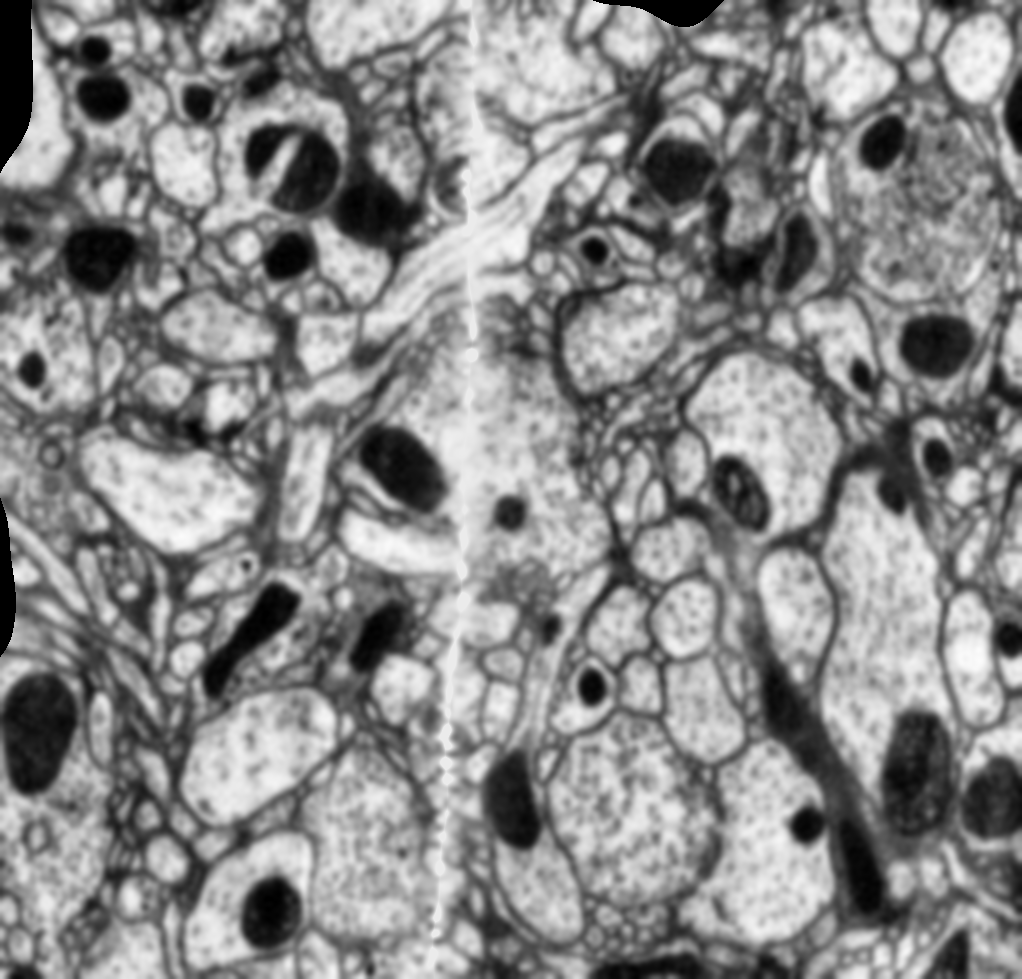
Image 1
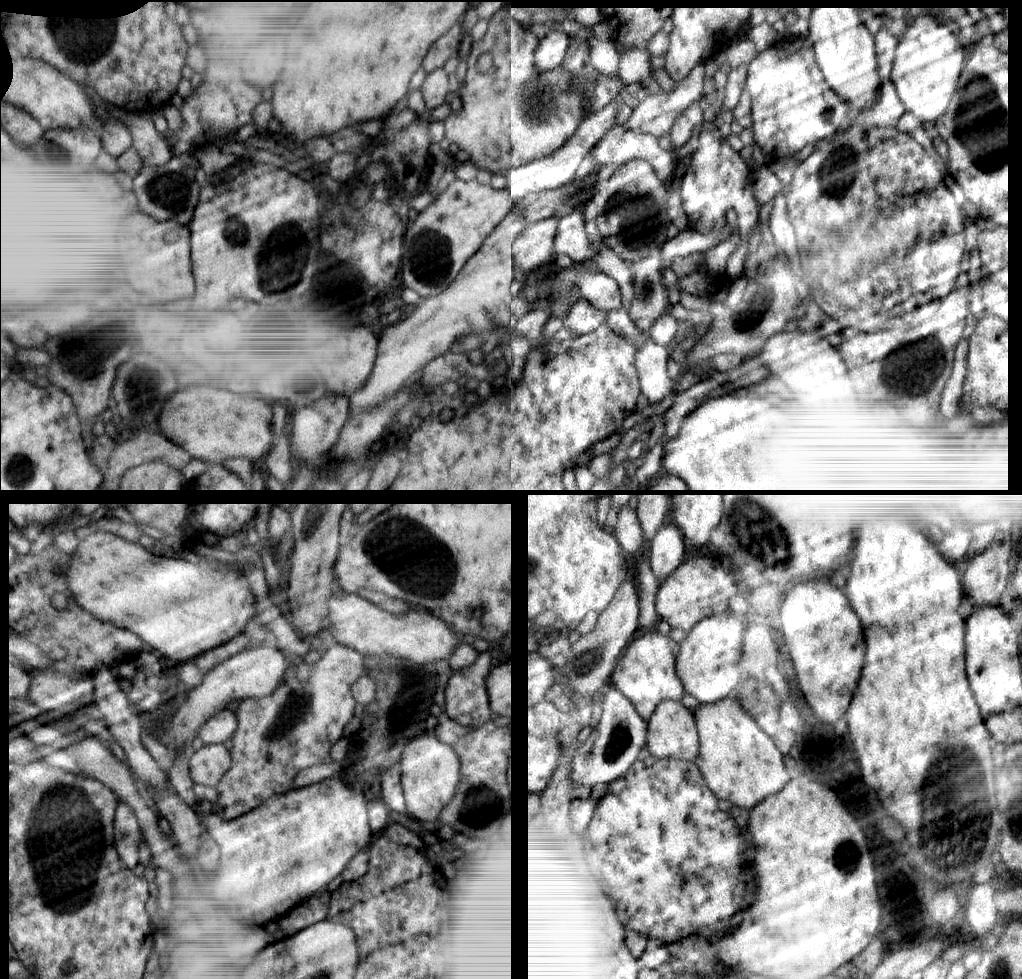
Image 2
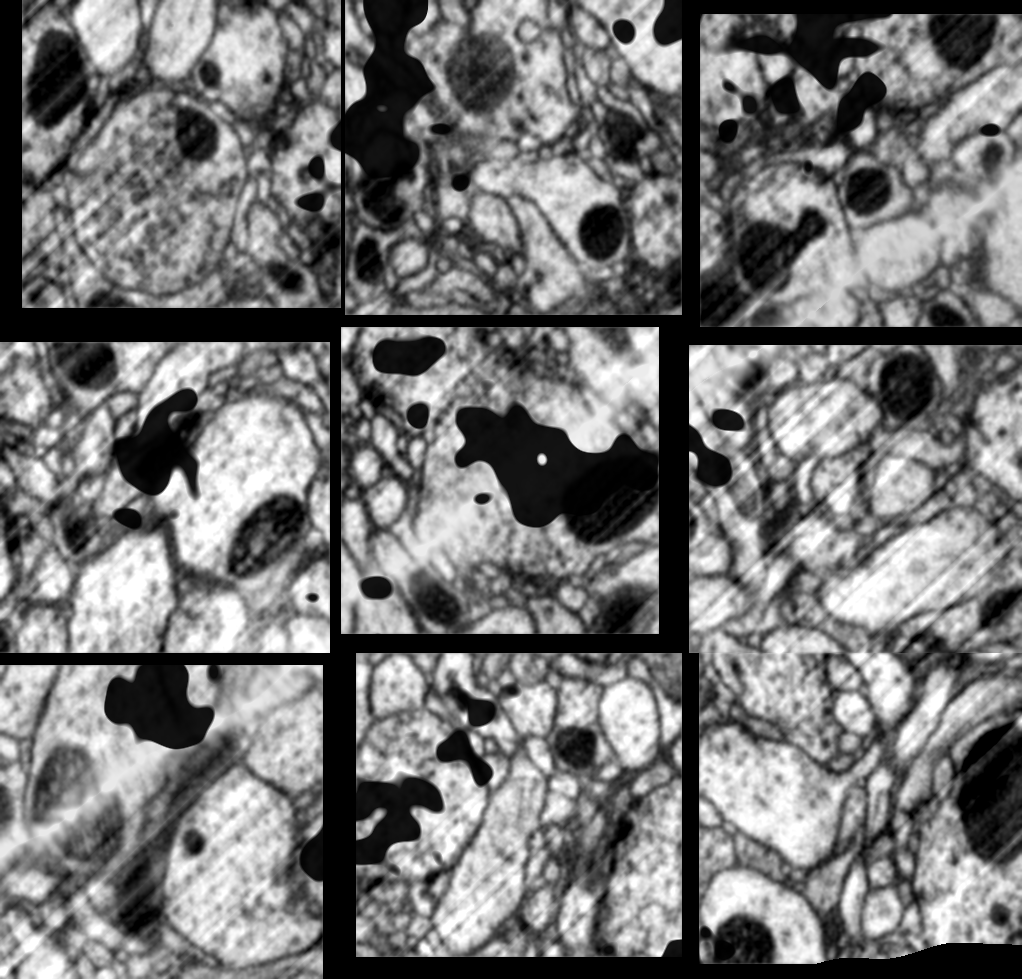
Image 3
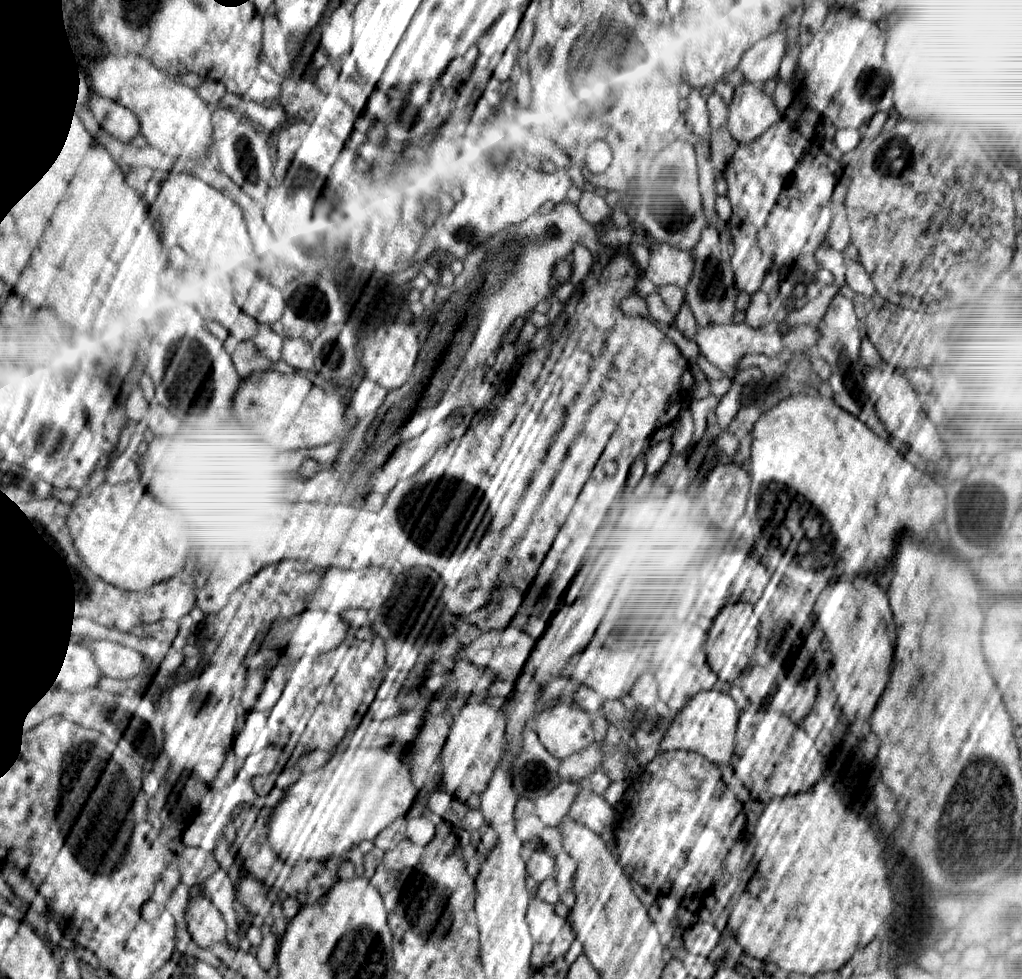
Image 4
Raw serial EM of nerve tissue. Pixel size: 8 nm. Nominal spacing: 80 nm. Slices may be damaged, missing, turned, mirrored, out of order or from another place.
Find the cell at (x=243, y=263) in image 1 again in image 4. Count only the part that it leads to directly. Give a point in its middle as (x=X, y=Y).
(x=251, y=291)

